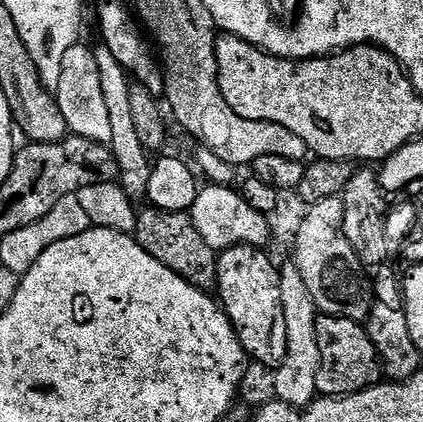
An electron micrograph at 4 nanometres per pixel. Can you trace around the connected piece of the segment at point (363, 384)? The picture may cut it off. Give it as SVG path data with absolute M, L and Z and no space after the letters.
M318 316L316 320L319 343L319 375L317 391L323 397L346 397L368 389L379 377L379 358L364 324L346 317Z

